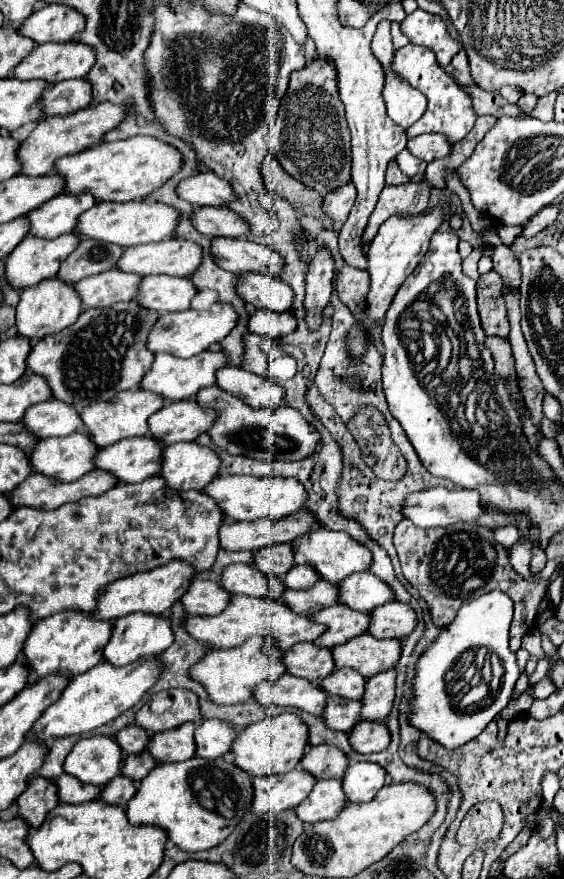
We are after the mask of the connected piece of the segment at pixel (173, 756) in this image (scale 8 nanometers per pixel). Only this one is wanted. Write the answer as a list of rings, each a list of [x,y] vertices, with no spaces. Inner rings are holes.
[[[186,722],[180,728],[172,728],[168,732],[152,734],[150,744],[148,744],[148,752],[158,762],[190,760],[196,754],[194,730],[196,730],[196,726],[192,722]]]

